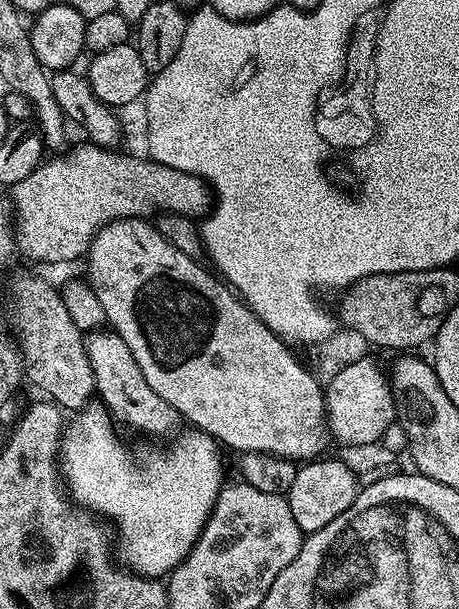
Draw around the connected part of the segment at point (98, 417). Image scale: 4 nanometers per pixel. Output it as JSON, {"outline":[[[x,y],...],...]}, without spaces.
{"outline":[[[90,405],[76,412],[72,419],[73,424],[64,428],[59,452],[59,470],[70,499],[80,507],[86,507],[104,517],[115,531],[117,526],[119,549],[120,552],[121,549],[123,551],[122,562],[128,570],[150,579],[168,576],[191,553],[226,482],[225,463],[221,460],[221,444],[207,433],[185,429],[185,432],[170,445],[165,459],[149,459],[146,463],[140,463],[139,460],[133,459],[132,453],[125,448],[124,441],[117,436],[115,420],[105,407]]]}

